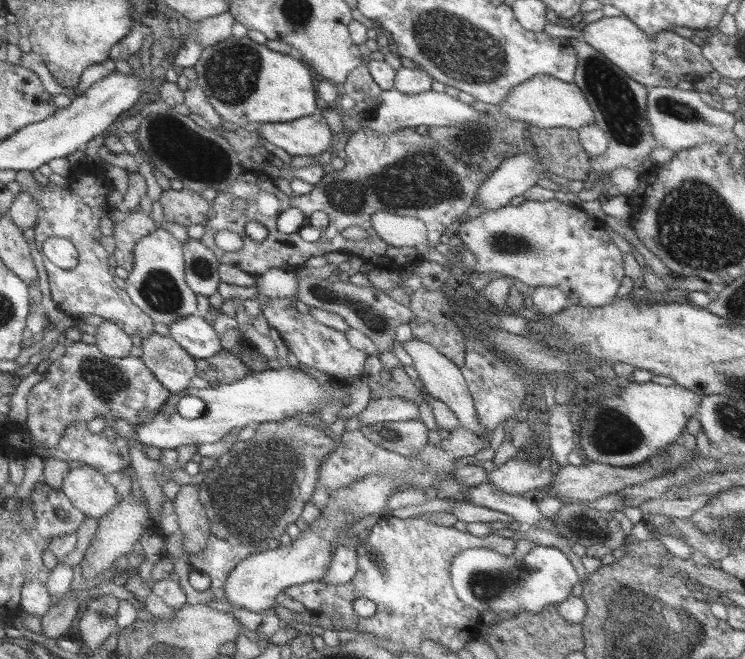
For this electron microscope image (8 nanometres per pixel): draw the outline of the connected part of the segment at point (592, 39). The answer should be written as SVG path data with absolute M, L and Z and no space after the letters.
M624 15L602 17L581 29L580 39L613 63L624 75L645 87L676 86L678 82L696 83L713 71L702 54L701 46L673 31L648 36L637 24Z

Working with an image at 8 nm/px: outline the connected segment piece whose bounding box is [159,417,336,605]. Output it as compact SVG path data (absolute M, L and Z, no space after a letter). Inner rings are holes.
M292 417L290 419L280 421L280 422L272 422L260 424L256 428L256 434L254 434L254 438L248 440L246 442L238 441L231 450L222 456L216 466L207 473L205 481L200 485L201 490L201 501L204 503L204 506L207 508L209 512L209 517L212 525L212 532L210 534L210 539L208 539L208 549L204 549L204 552L198 555L190 555L184 546L186 546L186 536L183 534L183 530L181 525L179 524L179 517L176 515L177 510L175 508L175 499L171 500L168 497L165 497L165 501L163 502L163 514L161 516L160 523L160 532L164 532L166 536L166 555L174 557L175 568L174 571L180 576L180 582L182 586L186 589L189 604L199 605L199 604L207 604L209 605L212 601L226 599L226 591L225 588L229 582L230 576L232 576L233 572L237 570L237 566L246 561L250 556L257 555L260 552L270 551L278 548L278 544L280 544L280 536L282 536L282 532L286 530L286 526L288 524L301 523L302 509L304 508L304 504L306 502L310 502L310 498L312 498L313 493L315 491L316 484L318 483L318 472L320 472L320 468L322 468L322 462L326 460L326 456L330 456L332 452L334 452L336 444L332 442L331 438L324 434L323 430L320 428L313 428L310 424L304 423L304 421ZM198 570L209 574L212 578L212 585L209 589L205 591L200 591L194 588L192 584L190 584L190 574L192 572L198 572Z

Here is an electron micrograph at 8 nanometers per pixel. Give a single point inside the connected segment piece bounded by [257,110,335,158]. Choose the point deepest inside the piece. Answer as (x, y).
(310, 136)

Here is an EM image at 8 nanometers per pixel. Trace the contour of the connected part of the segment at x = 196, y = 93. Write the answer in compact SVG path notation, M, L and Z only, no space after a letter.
M188 76L179 77L177 82L186 93L185 104L192 113L203 116L210 124L222 127L225 118L216 110L211 103L210 97L206 94L204 87L197 80L190 80Z

